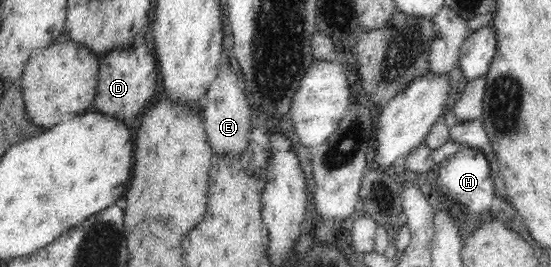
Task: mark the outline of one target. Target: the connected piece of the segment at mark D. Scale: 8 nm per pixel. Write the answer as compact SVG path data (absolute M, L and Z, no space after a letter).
M142 34L129 47L114 49L100 57L97 93L92 103L99 113L112 115L125 123L131 123L135 115L140 115L155 95L157 89L157 64L154 50L149 48Z

